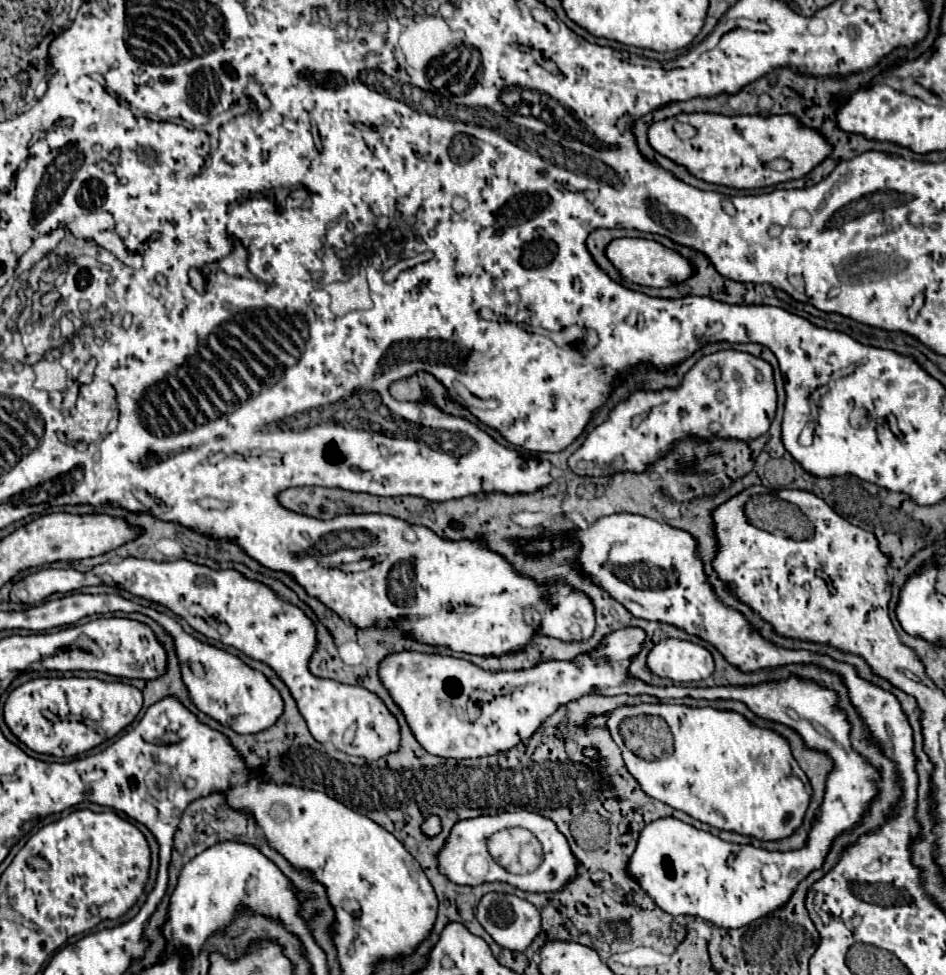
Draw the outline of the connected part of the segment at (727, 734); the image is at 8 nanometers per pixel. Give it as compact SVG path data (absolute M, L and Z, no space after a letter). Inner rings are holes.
M643 703L643 705L635 705L635 706L621 706L621 707L618 707L618 708L616 708L616 709L615 709L615 710L613 710L613 711L612 711L612 712L607 712L607 717L608 717L608 720L607 720L607 721L609 721L609 719L615 719L615 725L613 725L613 729L617 729L617 737L621 737L621 741L617 741L617 743L616 743L616 744L617 744L617 745L618 745L618 746L619 746L619 747L620 747L620 748L621 748L621 752L622 752L622 757L623 757L623 759L625 759L625 765L627 765L627 767L629 767L629 769L631 769L631 773L633 773L633 777L637 777L637 781L641 781L641 787L643 787L643 789L645 789L645 791L647 791L647 793L649 793L649 795L651 795L651 797L653 797L653 799L659 799L659 801L663 801L663 803L671 803L671 805L673 805L673 807L675 807L675 809L679 809L679 811L685 811L685 813L687 813L687 815L691 815L691 817L693 817L693 819L699 819L699 821L703 821L703 823L709 823L709 825L711 825L711 827L715 827L715 829L725 829L725 831L733 831L733 833L739 833L739 835L749 835L749 837L753 837L753 839L759 839L759 841L779 841L779 839L785 839L785 837L791 837L791 835L793 835L793 833L795 833L795 831L797 831L797 829L799 829L799 827L801 827L801 823L803 823L803 819L805 819L805 811L807 811L807 807L809 807L809 803L811 803L811 795L813 795L813 791L811 791L811 785L809 785L809 779L807 779L807 775L805 775L805 773L803 773L803 771L801 771L801 767L799 767L799 765L797 765L797 761L795 761L795 759L793 759L793 755L791 755L791 747L789 747L789 741L787 741L787 739L785 739L785 737L781 737L781 735L777 735L777 733L775 733L775 731L771 731L771 729L763 729L763 727L757 727L757 725L753 725L753 723L749 723L749 721L747 721L747 719L745 719L745 717L743 717L743 715L741 715L741 713L737 713L737 711L721 711L721 709L713 709L713 707L687 707L687 705L671 705L671 703L655 703L655 705L649 705L649 703ZM641 713L647 713L647 715L661 715L661 717L663 717L663 719L665 719L665 721L667 721L667 723L669 723L669 729L671 729L671 733L673 733L673 739L675 739L675 749L673 749L673 753L671 753L671 755L667 755L667 757L663 757L663 759L655 759L655 761L645 761L645 759L643 759L643 757L635 757L635 753L633 753L633 751L631 751L631 749L629 749L629 747L627 747L627 745L625 745L625 743L624 743L624 741L623 741L623 737L621 737L621 734L620 734L620 733L619 733L619 723L621 723L621 721L623 721L623 719L625 719L625 718L627 718L627 717L634 717L634 716L635 716L635 715L641 715ZM741 757L747 757L747 763L737 763L737 761L741 761Z

